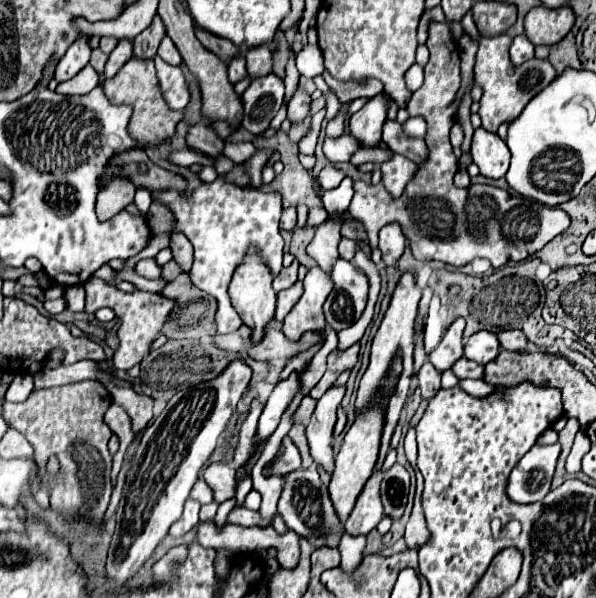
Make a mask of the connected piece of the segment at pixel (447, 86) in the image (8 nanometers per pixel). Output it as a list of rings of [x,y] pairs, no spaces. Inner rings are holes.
[[[438,21],[428,25],[426,47],[430,49],[430,61],[424,67],[424,83],[412,93],[406,109],[410,115],[426,119],[428,133],[424,141],[430,149],[430,157],[422,167],[418,167],[416,177],[408,183],[400,199],[388,195],[382,183],[366,185],[364,181],[356,181],[354,199],[348,211],[352,211],[352,217],[364,225],[372,249],[378,247],[378,231],[384,225],[410,219],[410,247],[416,259],[436,259],[462,267],[476,257],[484,257],[496,269],[508,261],[522,261],[560,235],[570,225],[570,215],[560,207],[546,207],[538,201],[510,195],[508,191],[492,185],[470,185],[466,189],[458,189],[454,185],[452,179],[457,172],[458,161],[448,141],[448,133],[456,113],[452,99],[460,87],[460,53],[448,25]],[[514,207],[518,207],[518,231],[510,229],[508,221]]]

